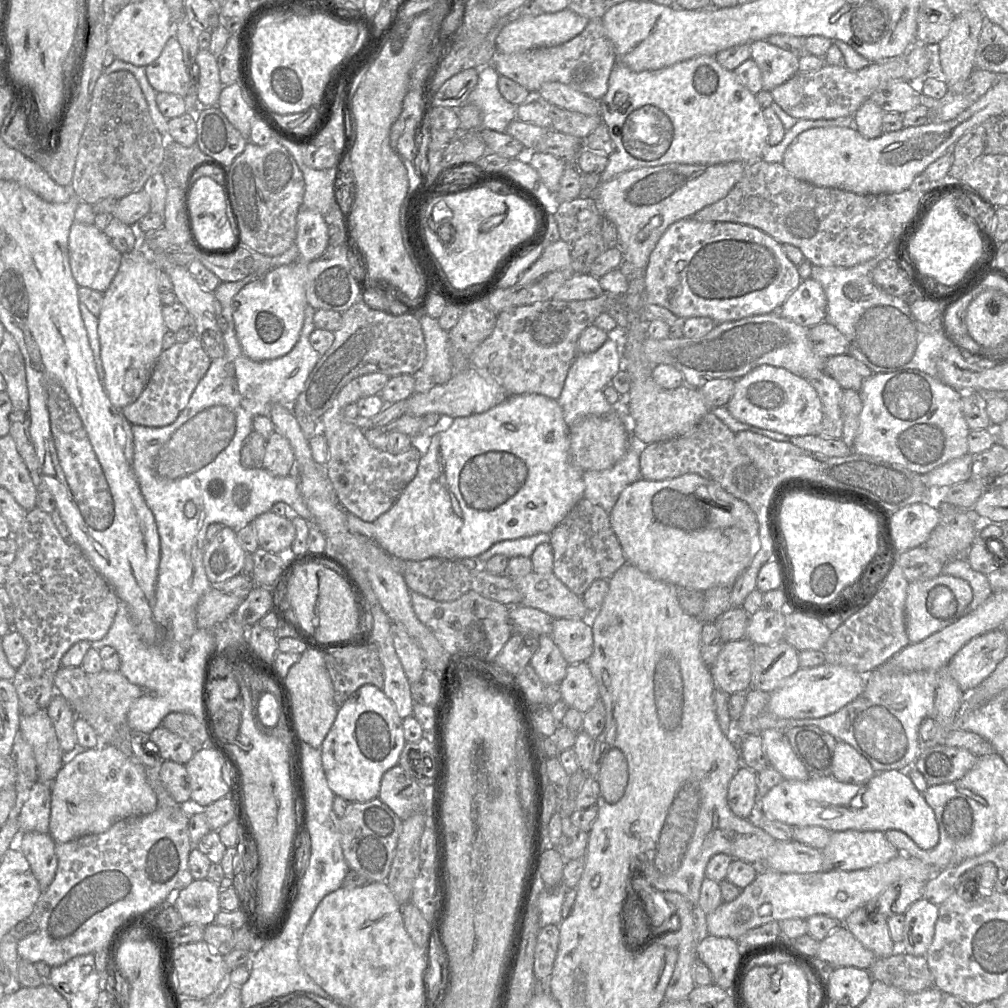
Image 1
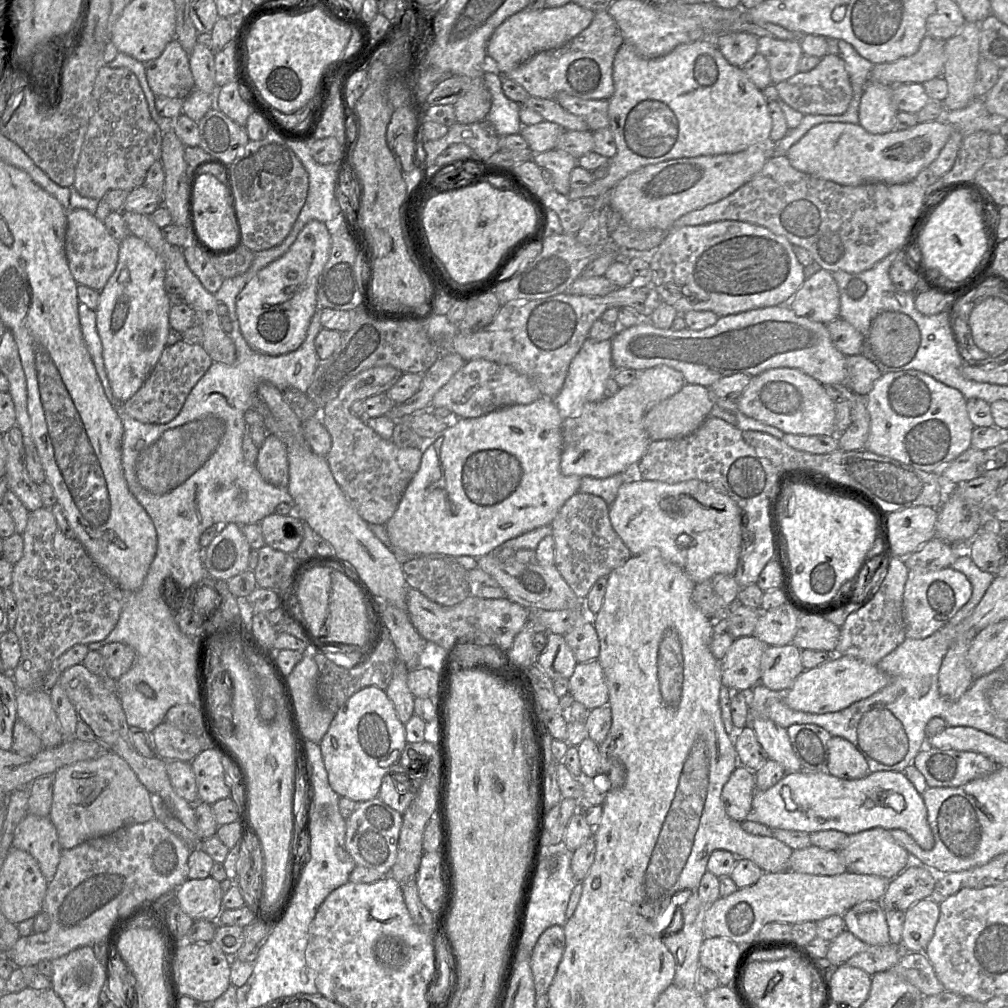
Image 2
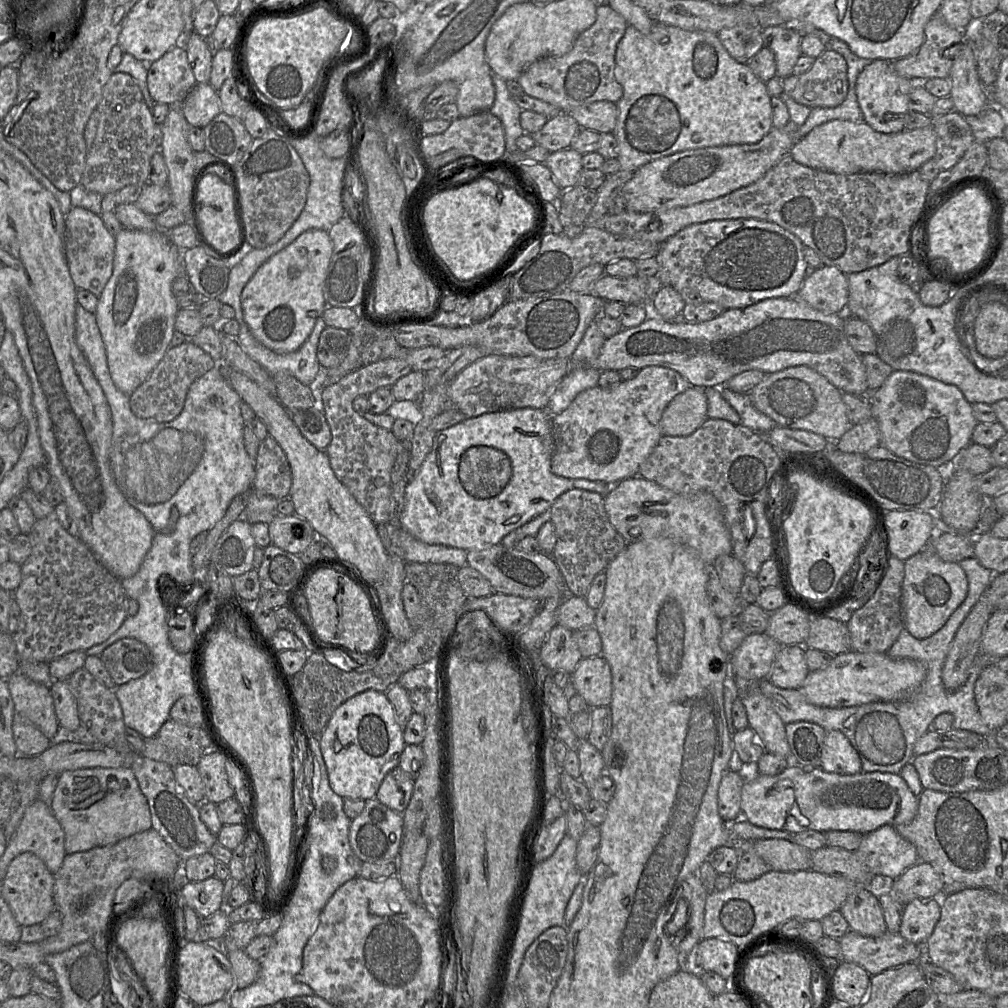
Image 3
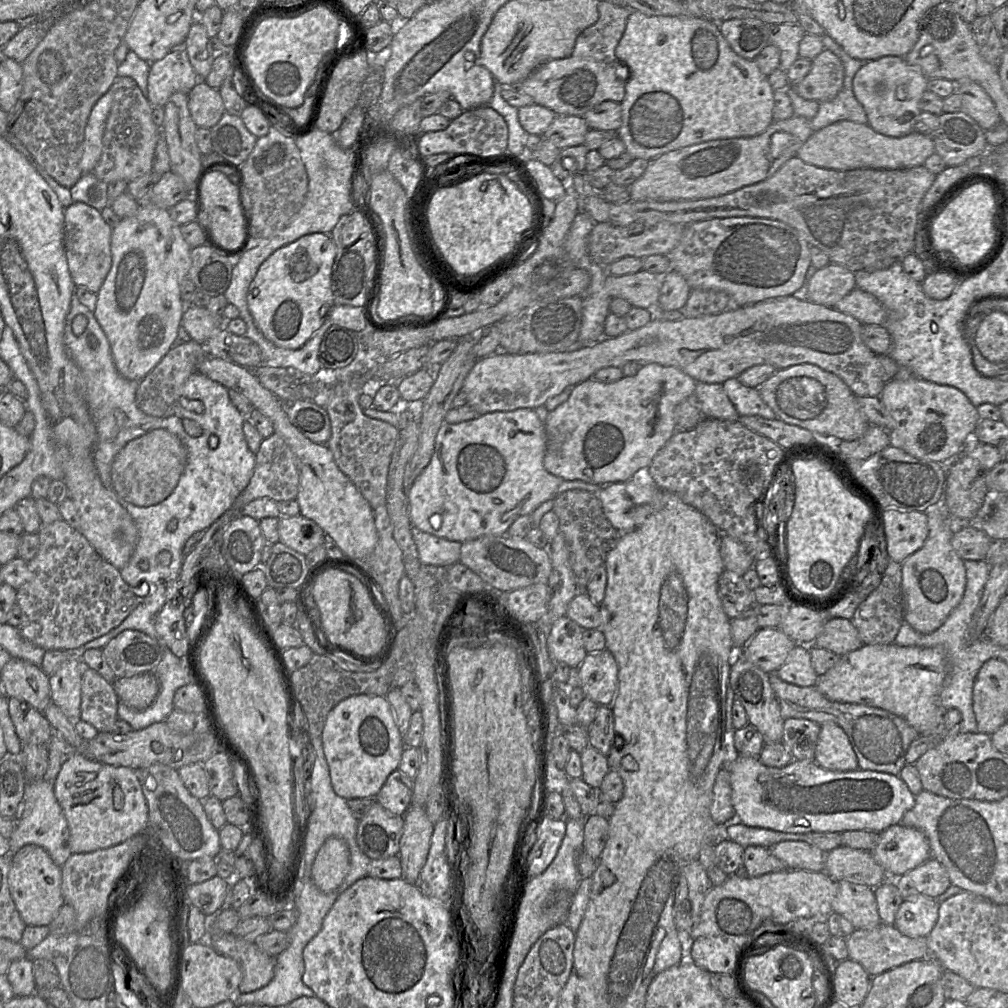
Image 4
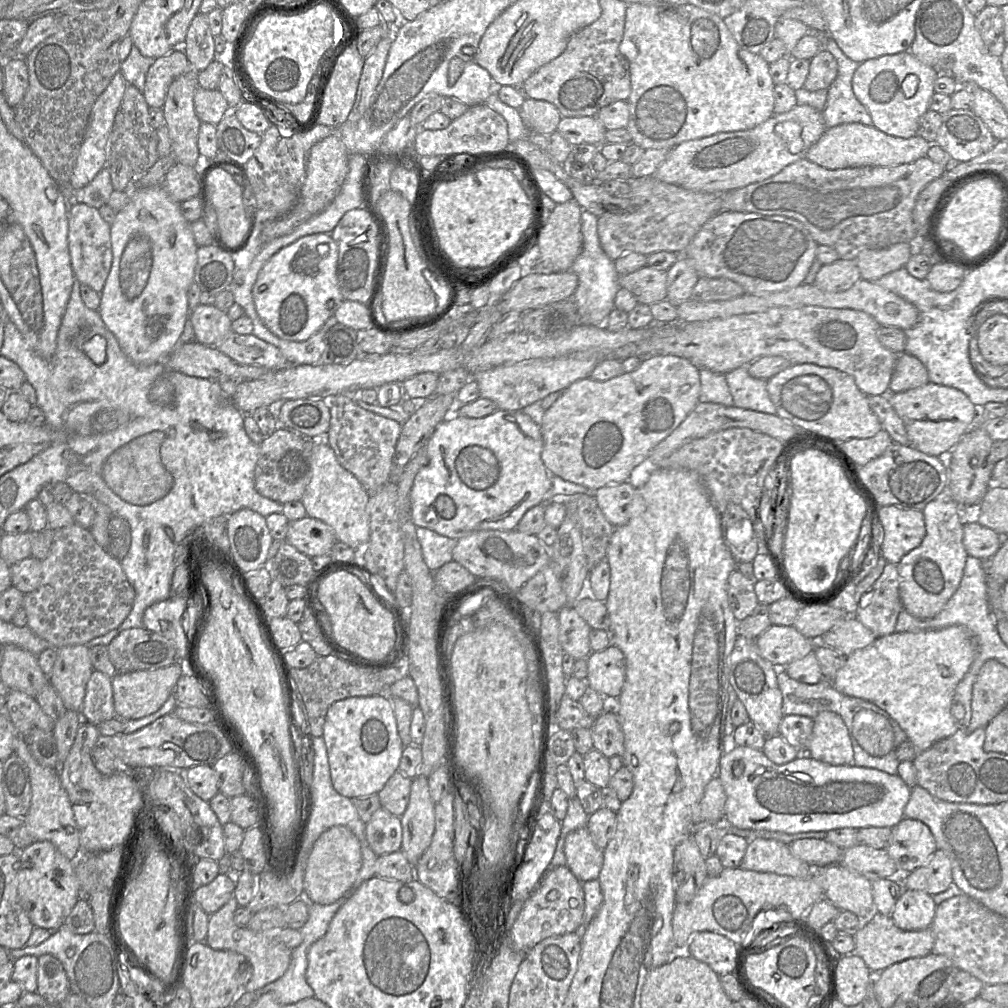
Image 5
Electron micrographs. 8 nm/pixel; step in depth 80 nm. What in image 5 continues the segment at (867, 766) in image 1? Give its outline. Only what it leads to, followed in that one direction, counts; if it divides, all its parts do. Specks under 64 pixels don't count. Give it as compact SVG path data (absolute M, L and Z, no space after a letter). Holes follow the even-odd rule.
M823 711L813 719L806 754L831 765L854 765L854 752L847 726L835 712Z

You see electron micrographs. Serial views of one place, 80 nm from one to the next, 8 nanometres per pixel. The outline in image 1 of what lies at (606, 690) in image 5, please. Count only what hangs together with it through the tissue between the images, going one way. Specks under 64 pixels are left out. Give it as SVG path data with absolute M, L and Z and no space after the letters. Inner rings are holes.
M586 662L568 665L560 688L563 700L582 714L588 712L600 699L597 682Z

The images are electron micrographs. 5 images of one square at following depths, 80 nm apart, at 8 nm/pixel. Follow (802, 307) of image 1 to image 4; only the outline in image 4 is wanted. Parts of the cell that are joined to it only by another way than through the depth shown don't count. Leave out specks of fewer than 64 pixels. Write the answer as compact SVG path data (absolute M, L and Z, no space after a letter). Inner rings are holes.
M830 263L818 269L807 280L804 289L799 292L799 295L815 304L834 307L855 287L855 272L839 264Z

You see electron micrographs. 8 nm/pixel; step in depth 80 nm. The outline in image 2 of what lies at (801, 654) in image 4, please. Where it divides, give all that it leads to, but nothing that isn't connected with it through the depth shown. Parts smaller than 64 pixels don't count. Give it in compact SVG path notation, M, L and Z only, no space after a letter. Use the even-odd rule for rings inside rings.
M793 643L767 646L760 660L760 682L775 691L787 691L804 671L801 649Z

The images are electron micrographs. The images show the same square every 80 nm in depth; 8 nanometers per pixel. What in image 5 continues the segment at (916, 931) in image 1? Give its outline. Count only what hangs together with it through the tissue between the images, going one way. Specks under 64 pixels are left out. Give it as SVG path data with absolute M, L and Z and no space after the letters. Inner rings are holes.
M904 890L890 916L902 930L922 930L931 926L936 908L932 895L920 890Z

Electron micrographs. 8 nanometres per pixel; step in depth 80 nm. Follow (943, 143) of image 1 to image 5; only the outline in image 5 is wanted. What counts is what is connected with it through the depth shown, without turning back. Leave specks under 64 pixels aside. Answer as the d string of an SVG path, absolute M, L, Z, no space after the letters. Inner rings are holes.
M845 123L827 128L819 140L813 144L805 159L827 169L842 169L860 166L897 166L911 163L927 156L931 143L919 135L901 138L888 135L877 128L860 123Z

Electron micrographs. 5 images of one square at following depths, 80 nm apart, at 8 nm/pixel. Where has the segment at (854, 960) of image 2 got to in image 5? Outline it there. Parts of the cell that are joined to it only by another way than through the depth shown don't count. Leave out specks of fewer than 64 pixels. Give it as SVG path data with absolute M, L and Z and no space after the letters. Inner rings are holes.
M873 912L853 936L855 940L854 953L860 956L873 973L880 973L884 969L909 958L924 957L932 953L934 936L931 928L915 931L905 931L898 928L891 916Z

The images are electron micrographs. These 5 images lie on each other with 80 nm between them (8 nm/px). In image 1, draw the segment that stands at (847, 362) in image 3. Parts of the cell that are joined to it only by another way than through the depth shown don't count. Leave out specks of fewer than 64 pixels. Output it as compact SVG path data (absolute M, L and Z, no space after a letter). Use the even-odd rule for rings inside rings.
M773 312L764 315L755 315L736 321L716 324L716 326L705 336L699 338L646 338L643 344L644 352L653 365L668 364L675 367L684 376L684 384L701 388L713 379L730 378L737 380L760 365L771 365L784 368L793 374L806 379L810 372L823 371L827 358L818 356L811 345L809 328L801 326L789 319Z

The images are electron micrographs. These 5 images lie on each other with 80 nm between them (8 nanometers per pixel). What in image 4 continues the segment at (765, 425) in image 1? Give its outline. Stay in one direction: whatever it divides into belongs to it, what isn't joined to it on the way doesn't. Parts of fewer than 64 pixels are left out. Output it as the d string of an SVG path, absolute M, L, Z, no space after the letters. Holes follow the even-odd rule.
M798 364L776 370L757 389L777 419L812 433L852 441L861 437L870 426L859 408L858 396L837 375L814 364Z

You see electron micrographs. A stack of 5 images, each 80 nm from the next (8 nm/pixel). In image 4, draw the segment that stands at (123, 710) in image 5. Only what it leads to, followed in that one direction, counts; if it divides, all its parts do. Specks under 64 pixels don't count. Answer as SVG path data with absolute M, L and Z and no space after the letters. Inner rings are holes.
M153 672L117 678L113 687L119 701L138 711L147 709L160 692L159 682Z

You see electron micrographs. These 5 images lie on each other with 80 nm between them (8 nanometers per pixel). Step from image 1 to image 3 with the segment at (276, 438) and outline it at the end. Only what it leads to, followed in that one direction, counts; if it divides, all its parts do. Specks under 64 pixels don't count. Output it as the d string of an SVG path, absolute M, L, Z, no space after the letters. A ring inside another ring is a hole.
M270 435L264 438L255 458L255 479L252 489L279 499L289 498L292 473L287 456Z

